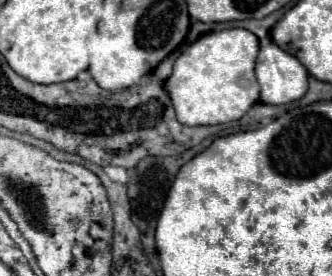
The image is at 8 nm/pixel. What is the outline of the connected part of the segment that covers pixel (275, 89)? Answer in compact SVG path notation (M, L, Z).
M274 42L258 52L256 80L260 84L260 102L264 104L288 104L300 100L308 90L306 68Z

